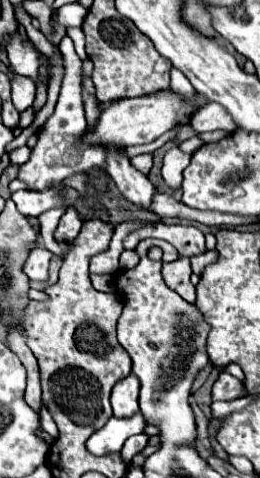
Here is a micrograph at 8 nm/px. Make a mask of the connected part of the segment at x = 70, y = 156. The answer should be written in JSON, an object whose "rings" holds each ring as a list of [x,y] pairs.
{"rings":[[[67,35],[67,39],[63,39],[59,49],[63,53],[65,75],[63,75],[61,93],[59,93],[55,113],[39,129],[39,141],[37,141],[35,149],[31,151],[31,159],[25,165],[19,167],[19,179],[23,179],[35,191],[43,191],[43,189],[47,189],[49,183],[63,181],[63,179],[67,179],[75,173],[83,173],[83,171],[87,171],[95,165],[103,167],[105,157],[107,157],[107,151],[103,151],[103,147],[87,143],[83,139],[85,131],[87,131],[87,123],[83,119],[83,97],[81,97],[81,91],[83,91],[83,87],[81,87],[83,61],[77,57],[77,53],[73,49],[73,41],[71,41],[69,35]]]}

